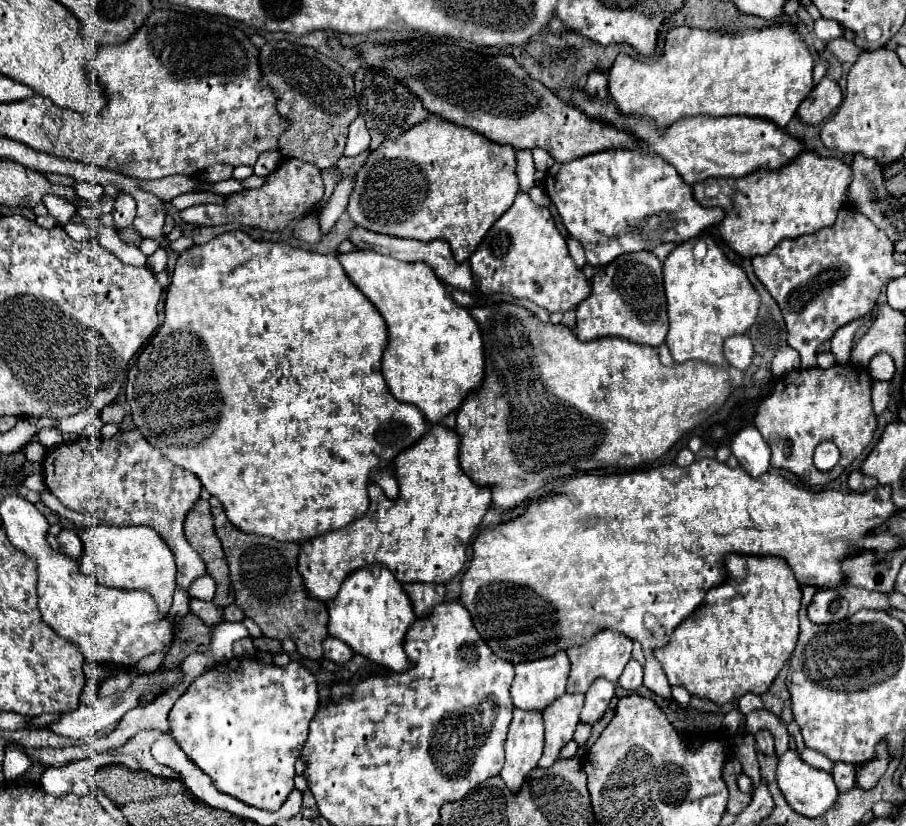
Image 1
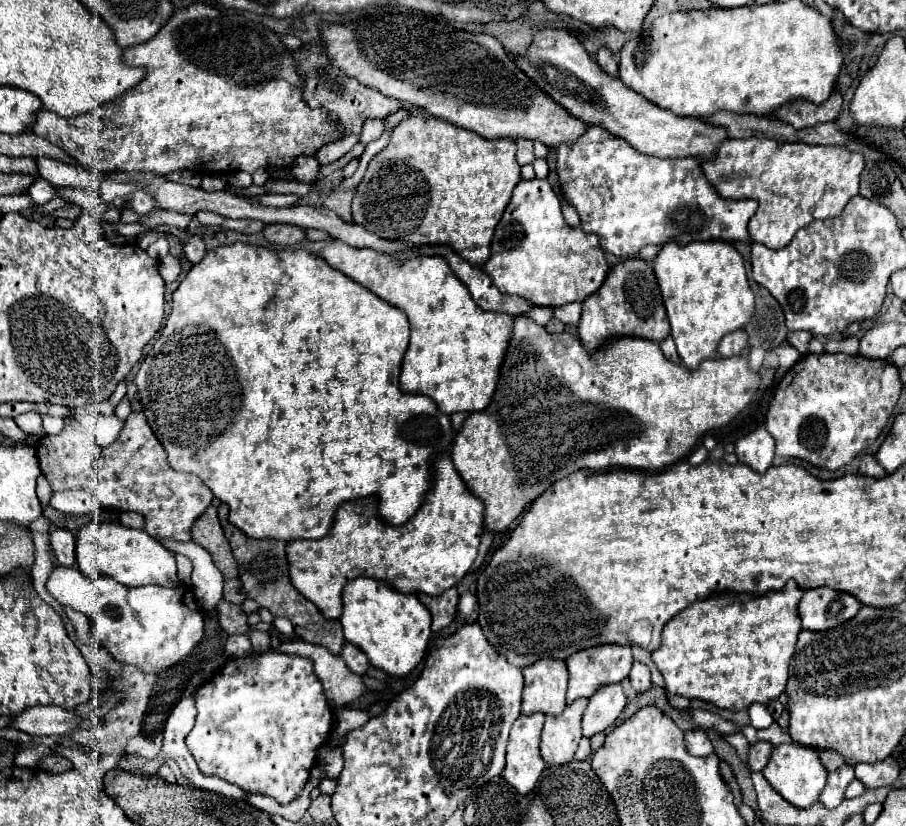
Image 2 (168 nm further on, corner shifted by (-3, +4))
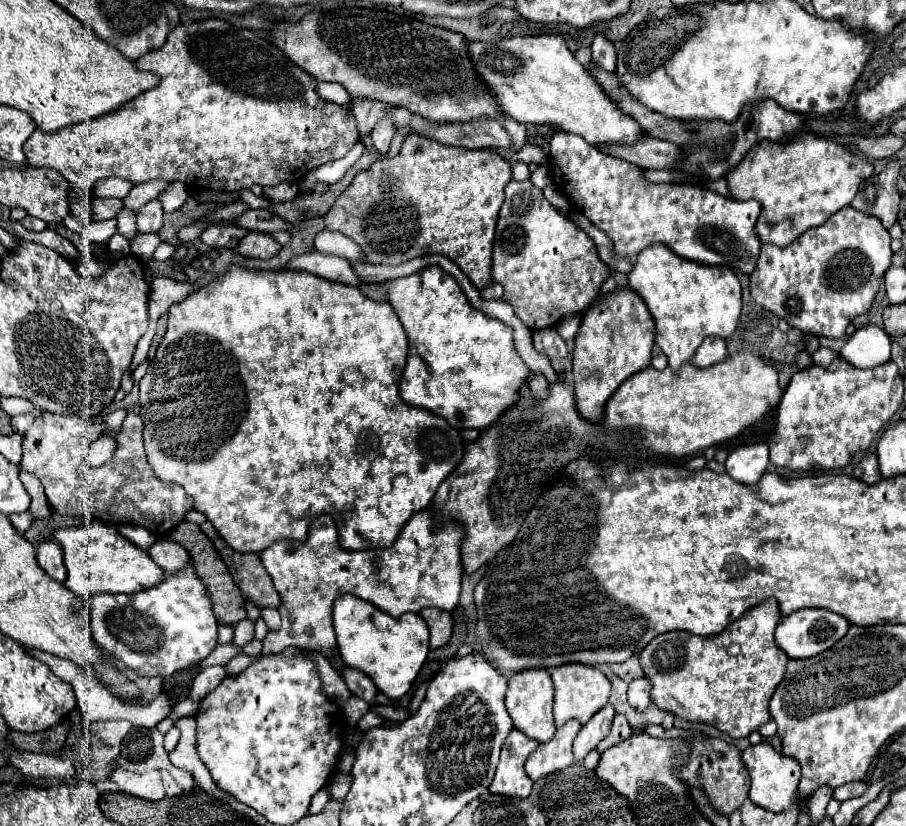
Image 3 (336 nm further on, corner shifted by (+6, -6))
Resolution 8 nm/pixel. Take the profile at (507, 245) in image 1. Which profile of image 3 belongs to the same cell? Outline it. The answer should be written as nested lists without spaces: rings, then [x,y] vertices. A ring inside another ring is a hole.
[[[511,180],[505,188],[505,202],[497,222],[491,272],[493,282],[505,288],[503,300],[515,308],[515,314],[531,330],[541,330],[591,304],[599,296],[609,266],[601,262],[595,242],[549,204],[543,190],[533,186],[531,180]]]

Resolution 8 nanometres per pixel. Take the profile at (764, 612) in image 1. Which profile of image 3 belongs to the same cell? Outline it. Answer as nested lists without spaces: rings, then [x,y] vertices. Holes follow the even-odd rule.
[[[765,600],[745,612],[739,620],[729,624],[721,634],[717,636],[695,636],[691,632],[665,632],[651,640],[643,654],[639,652],[641,668],[649,682],[653,684],[651,698],[657,704],[657,708],[665,712],[673,712],[675,716],[689,720],[689,722],[703,722],[709,726],[715,726],[717,730],[729,734],[731,738],[747,738],[753,730],[757,730],[761,724],[767,724],[771,720],[769,714],[769,700],[777,688],[777,684],[785,676],[787,656],[775,646],[773,632],[775,626],[781,620],[781,612],[777,608],[777,600]],[[741,650],[739,656],[729,656],[733,652]]]

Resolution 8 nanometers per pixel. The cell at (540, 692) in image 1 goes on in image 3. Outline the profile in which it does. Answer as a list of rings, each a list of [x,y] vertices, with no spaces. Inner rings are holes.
[[[525,670],[509,678],[507,694],[505,694],[505,706],[507,712],[515,724],[517,730],[525,732],[525,736],[537,740],[537,742],[547,742],[555,734],[555,724],[553,724],[553,682],[547,670]]]

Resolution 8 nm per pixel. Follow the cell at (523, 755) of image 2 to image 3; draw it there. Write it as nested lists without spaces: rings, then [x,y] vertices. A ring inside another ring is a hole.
[[[513,730],[501,748],[501,760],[497,764],[497,772],[489,786],[489,792],[513,798],[527,798],[531,794],[533,782],[525,774],[523,766],[527,756],[535,752],[537,746],[537,740],[531,740],[523,732]]]

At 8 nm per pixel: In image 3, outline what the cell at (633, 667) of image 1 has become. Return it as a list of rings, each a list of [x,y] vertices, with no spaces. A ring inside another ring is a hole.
[[[639,678],[639,680],[633,680],[629,684],[629,704],[637,710],[637,712],[643,712],[649,704],[651,704],[651,682],[647,678]]]

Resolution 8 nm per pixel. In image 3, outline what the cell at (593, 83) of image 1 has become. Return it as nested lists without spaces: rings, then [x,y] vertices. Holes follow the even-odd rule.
[[[597,34],[593,44],[591,44],[591,50],[593,50],[593,60],[597,64],[601,64],[607,72],[615,72],[617,54],[615,54],[615,44],[613,42],[609,42],[603,34]]]

